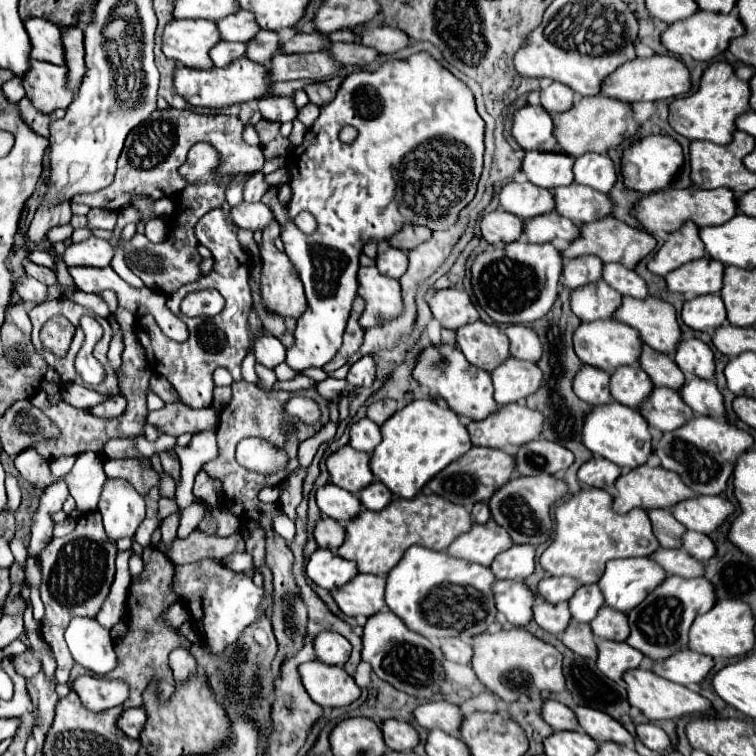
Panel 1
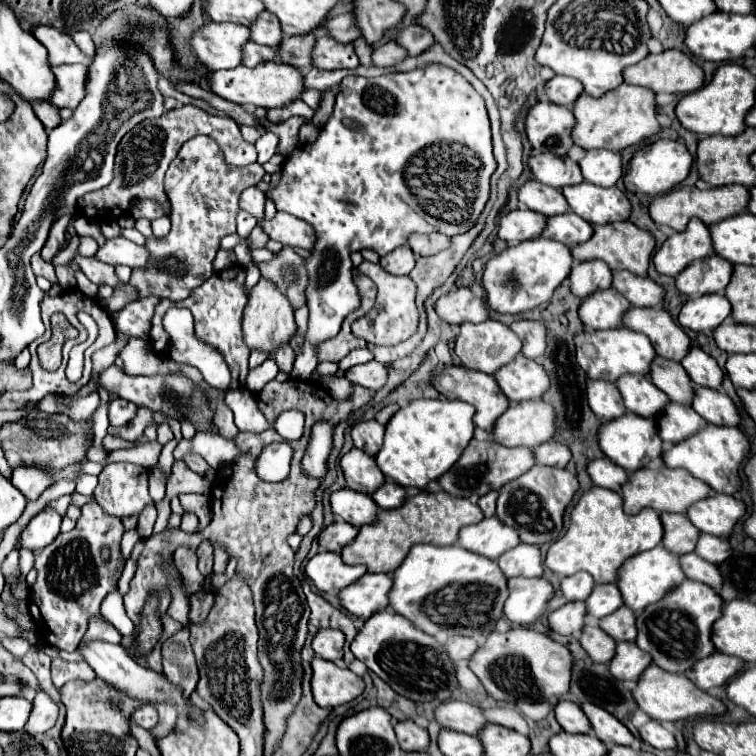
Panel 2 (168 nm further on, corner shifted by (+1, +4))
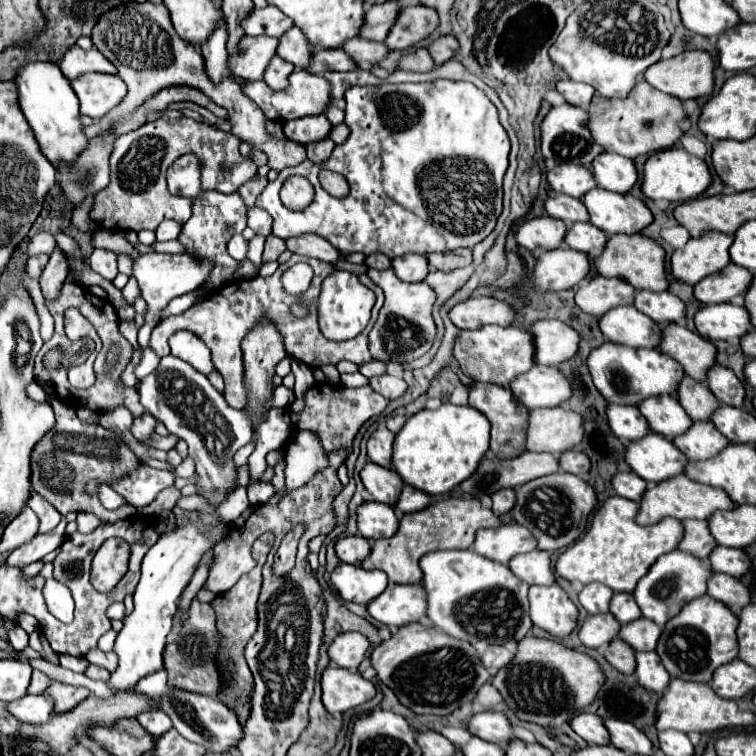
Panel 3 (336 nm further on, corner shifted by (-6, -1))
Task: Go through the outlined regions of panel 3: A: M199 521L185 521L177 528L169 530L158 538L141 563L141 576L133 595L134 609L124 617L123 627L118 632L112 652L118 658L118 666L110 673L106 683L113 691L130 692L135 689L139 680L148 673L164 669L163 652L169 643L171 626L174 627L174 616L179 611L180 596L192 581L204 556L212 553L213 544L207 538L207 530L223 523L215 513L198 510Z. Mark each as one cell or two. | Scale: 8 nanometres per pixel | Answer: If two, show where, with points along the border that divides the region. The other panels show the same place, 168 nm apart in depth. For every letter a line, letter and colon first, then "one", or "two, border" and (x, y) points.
A: one

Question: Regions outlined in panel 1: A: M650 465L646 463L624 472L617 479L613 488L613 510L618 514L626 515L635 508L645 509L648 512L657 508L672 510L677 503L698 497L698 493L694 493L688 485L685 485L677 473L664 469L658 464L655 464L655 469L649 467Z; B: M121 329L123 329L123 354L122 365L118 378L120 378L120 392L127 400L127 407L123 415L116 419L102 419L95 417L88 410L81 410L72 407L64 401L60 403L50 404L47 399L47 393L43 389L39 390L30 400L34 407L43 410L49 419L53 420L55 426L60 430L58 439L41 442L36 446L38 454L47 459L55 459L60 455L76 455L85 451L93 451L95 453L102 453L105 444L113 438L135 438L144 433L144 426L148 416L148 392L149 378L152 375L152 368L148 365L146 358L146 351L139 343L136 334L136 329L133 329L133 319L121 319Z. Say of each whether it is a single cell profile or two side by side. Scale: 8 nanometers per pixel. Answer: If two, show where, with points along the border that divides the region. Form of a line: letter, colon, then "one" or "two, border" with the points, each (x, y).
A: one
B: one

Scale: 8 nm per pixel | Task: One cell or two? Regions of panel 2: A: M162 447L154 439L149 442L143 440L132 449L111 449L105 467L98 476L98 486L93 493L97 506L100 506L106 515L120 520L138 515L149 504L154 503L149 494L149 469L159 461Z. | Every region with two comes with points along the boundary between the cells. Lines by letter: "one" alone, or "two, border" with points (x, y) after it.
A: two, border (105, 464), (129, 461), (148, 469)

